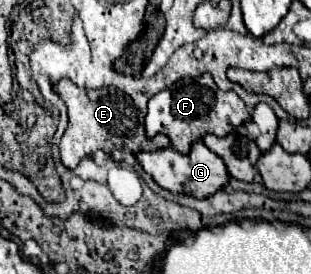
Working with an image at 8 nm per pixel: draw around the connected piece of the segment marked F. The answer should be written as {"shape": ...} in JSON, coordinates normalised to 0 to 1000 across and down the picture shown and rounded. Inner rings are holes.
{"shape":[[[653,270],[614,292],[608,314],[563,307],[556,321],[524,328],[479,365],[473,496],[492,504],[498,489],[531,489],[582,562],[608,562],[614,533],[659,489],[730,496],[794,438],[807,438],[807,416],[794,409],[781,365],[756,336],[704,328],[685,285],[672,270]]]}

